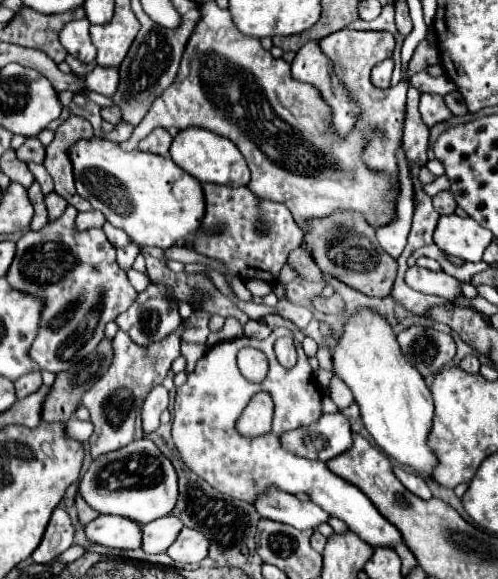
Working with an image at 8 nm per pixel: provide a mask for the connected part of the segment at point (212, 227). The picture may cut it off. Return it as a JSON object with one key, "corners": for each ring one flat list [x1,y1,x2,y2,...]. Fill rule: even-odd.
{"corners":[[202,183,206,213,202,225,198,229,196,239,192,241,192,249,200,255,216,259,224,265,226,277,238,277,240,281,264,281,272,285,278,279,282,265,288,259,288,253,304,241,304,231,292,223,292,215,288,215,288,207,272,201,254,199,248,187,228,187,216,183],[256,219,264,219,270,227,268,235,256,235]]}

